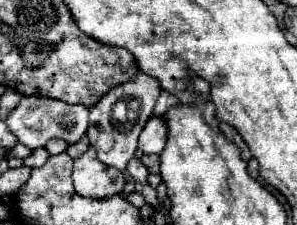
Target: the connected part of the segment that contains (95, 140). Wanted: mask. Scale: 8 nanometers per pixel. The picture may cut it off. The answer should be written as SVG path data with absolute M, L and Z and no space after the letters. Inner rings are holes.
M139 73L135 79L109 89L109 93L105 93L105 97L101 97L101 101L93 105L93 109L89 109L91 115L89 115L87 135L91 145L97 149L97 157L105 165L121 171L127 169L127 163L135 157L135 151L137 151L137 137L153 111L159 91L161 91L161 85L155 77Z

